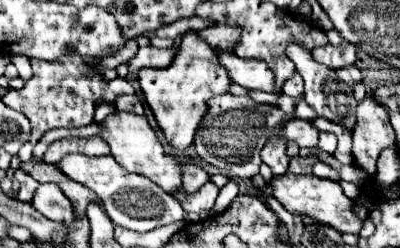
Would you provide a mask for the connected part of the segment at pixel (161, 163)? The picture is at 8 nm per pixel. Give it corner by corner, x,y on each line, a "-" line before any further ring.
114,111
110,113
102,123
100,123
100,133
98,137
110,145
112,157
130,173
144,175
152,179
156,185
160,185
166,193
172,193
182,185
182,175
180,175
180,165
176,163
174,157
166,155
162,151
162,145
148,125
146,117
136,115
136,113
126,113
126,111

